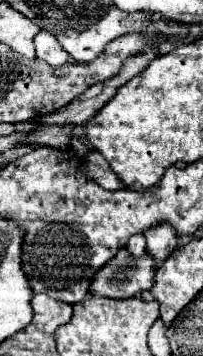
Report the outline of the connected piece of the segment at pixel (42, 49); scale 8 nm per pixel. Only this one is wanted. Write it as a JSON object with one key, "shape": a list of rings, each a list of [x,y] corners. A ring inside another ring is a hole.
{"shape":[[[40,31],[34,37],[34,47],[36,47],[36,57],[44,59],[46,63],[50,63],[54,67],[60,67],[68,61],[66,51],[62,51],[62,47],[58,47],[54,35],[50,35],[48,31]]]}

